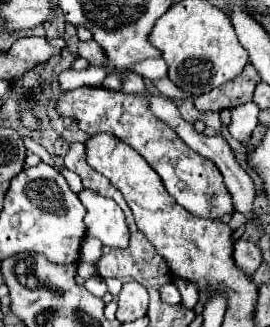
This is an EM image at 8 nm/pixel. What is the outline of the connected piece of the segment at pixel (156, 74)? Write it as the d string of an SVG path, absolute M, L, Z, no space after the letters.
M162 58L158 60L144 60L136 66L130 66L134 72L142 74L144 78L150 78L150 80L160 80L160 78L168 78L168 70L166 70L166 64Z

